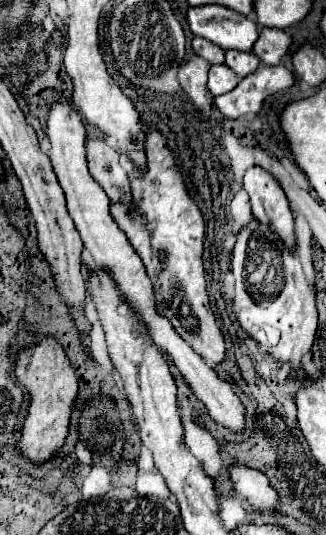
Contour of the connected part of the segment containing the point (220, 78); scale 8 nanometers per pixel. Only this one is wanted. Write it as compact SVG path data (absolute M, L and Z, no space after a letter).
M211 65L207 87L215 97L221 93L233 91L233 87L237 87L237 83L239 83L239 77L227 65Z

